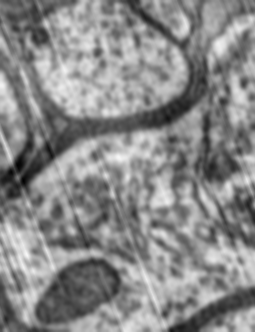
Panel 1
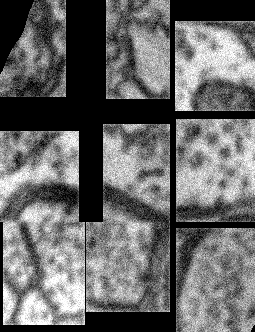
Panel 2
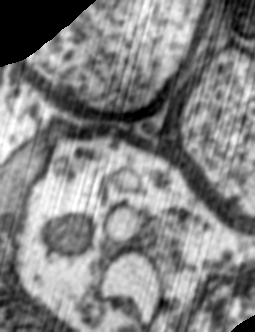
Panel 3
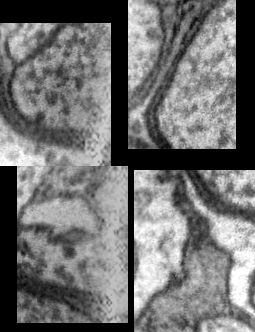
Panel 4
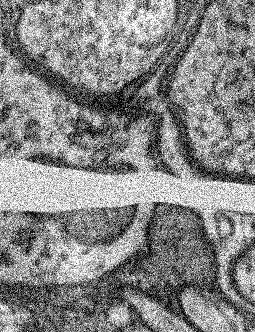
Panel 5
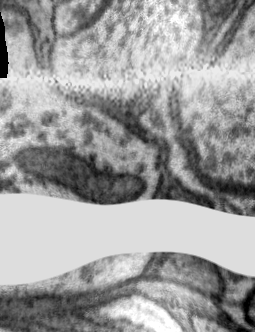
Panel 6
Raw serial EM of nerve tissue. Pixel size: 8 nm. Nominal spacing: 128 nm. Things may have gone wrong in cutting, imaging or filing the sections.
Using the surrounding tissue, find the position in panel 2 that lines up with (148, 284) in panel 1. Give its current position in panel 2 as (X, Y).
(188, 67)

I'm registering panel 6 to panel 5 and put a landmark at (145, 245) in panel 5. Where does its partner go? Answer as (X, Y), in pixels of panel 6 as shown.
(163, 274)

